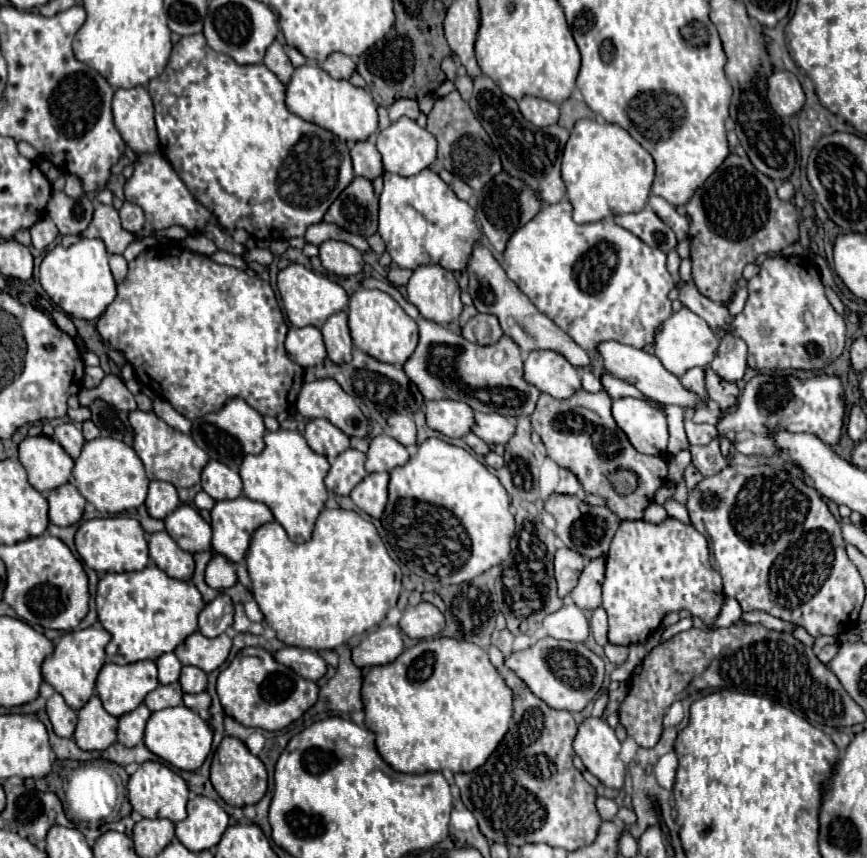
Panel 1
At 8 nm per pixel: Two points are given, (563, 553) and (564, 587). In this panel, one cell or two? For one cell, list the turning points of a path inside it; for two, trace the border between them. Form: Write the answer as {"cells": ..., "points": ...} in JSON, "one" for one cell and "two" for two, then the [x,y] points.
{"cells":"one","points":[[558,570]]}

